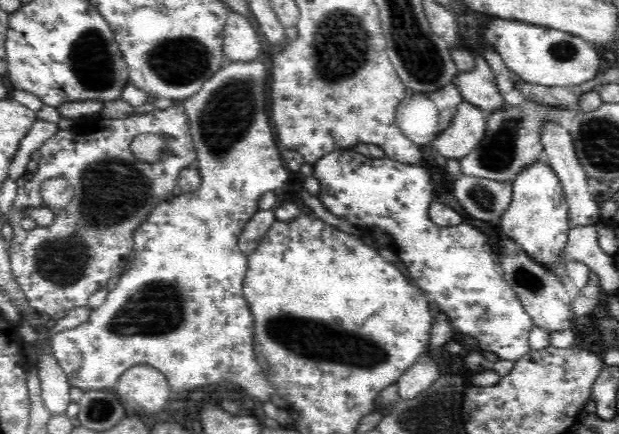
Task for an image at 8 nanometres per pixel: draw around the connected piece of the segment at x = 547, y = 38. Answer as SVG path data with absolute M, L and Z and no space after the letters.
M491 16L481 33L486 45L494 47L505 65L525 82L547 87L576 86L593 79L603 63L592 42L549 26Z

